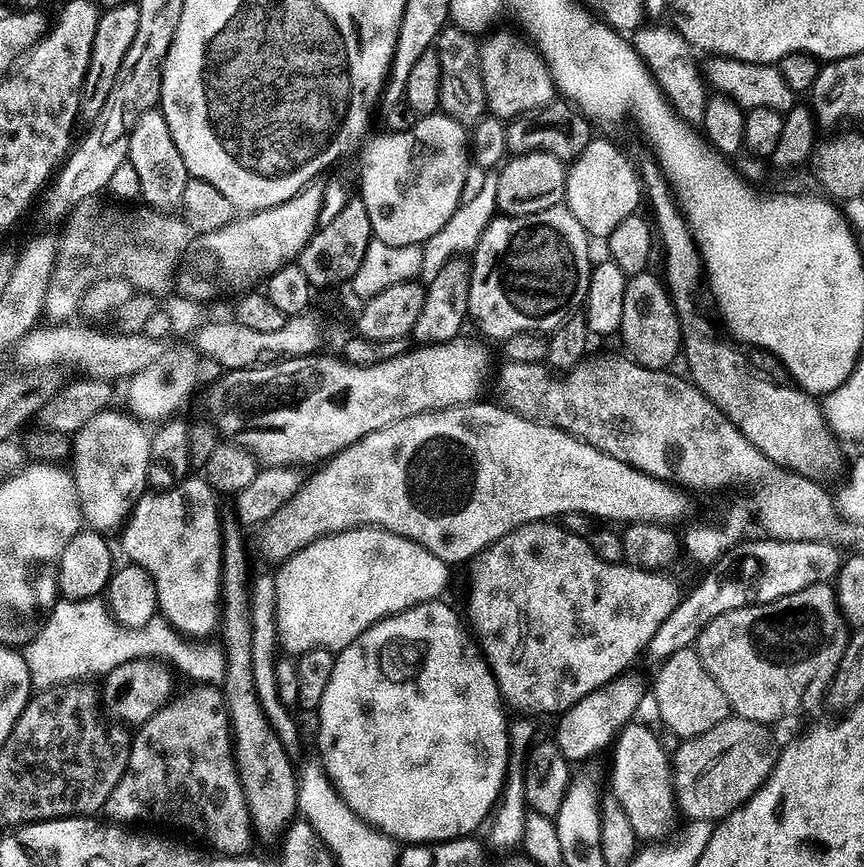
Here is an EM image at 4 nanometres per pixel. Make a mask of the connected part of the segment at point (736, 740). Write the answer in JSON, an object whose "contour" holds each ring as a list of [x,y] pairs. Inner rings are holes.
{"contour":[[[729,718],[714,726],[714,730],[705,732],[700,742],[684,742],[674,752],[674,764],[679,771],[674,776],[677,797],[692,796],[688,808],[692,811],[692,820],[711,825],[723,822],[730,814],[738,811],[768,783],[776,767],[777,757],[772,756],[772,736],[763,724],[749,720]],[[704,748],[712,752],[712,760],[704,753]],[[680,768],[684,768],[680,772]]]}

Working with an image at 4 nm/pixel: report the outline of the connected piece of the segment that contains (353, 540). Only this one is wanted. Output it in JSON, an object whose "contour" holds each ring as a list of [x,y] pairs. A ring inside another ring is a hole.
{"contour":[[[356,528],[353,532],[342,532],[342,544],[323,544],[321,540],[314,542],[308,548],[303,548],[297,556],[291,560],[285,560],[279,565],[280,576],[277,577],[278,591],[278,632],[282,637],[292,636],[295,632],[304,631],[308,635],[307,647],[312,650],[327,650],[332,654],[339,654],[350,647],[354,641],[366,630],[370,630],[376,624],[386,618],[396,616],[399,612],[406,612],[411,608],[417,608],[420,604],[430,604],[441,599],[440,596],[448,588],[449,565],[442,563],[433,552],[427,552],[422,546],[418,546],[413,540],[407,540],[396,536],[393,532],[384,532],[381,528]]]}

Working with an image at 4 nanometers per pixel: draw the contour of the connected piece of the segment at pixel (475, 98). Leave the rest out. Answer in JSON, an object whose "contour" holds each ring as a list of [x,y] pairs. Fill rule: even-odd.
{"contour":[[[455,26],[445,27],[440,33],[438,41],[438,55],[440,57],[440,91],[438,93],[438,108],[443,115],[449,116],[454,122],[461,124],[465,130],[475,129],[489,115],[488,99],[486,98],[486,86],[484,75],[480,69],[480,57],[482,55],[481,45],[475,44],[469,33]]]}

